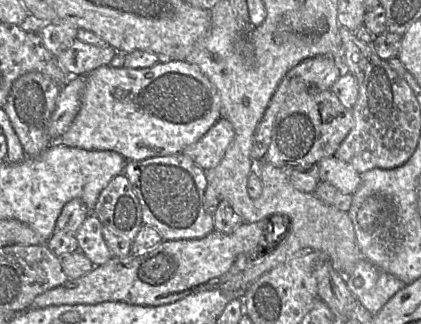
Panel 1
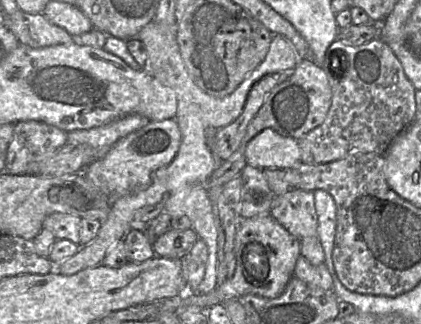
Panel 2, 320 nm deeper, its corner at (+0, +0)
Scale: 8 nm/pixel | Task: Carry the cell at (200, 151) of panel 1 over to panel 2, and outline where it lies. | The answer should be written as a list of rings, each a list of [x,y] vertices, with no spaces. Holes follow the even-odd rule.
[[[174,119],[149,121],[144,127],[135,130],[118,140],[110,150],[101,158],[93,160],[81,173],[96,186],[109,200],[113,202],[118,198],[147,189],[152,183],[154,172],[166,167],[176,156],[181,144],[181,132]]]

